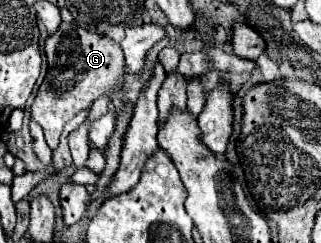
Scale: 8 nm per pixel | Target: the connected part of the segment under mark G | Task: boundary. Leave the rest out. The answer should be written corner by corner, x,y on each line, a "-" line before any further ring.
60,24
56,34
50,34
44,44
48,58
48,74
32,102
32,120
44,128
50,148
58,148
64,124
88,108
96,98
112,94
122,84
122,48
110,38
90,32
78,24

